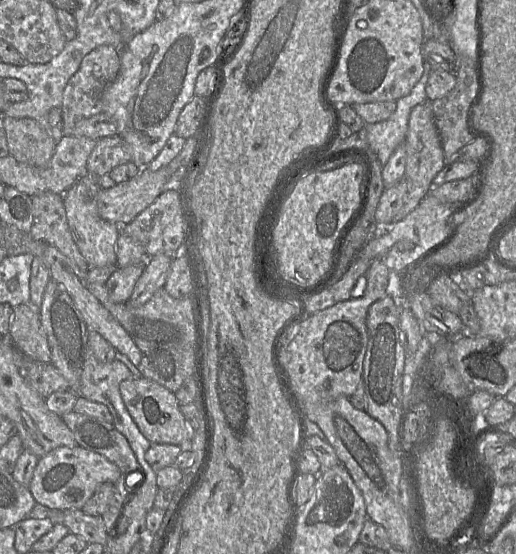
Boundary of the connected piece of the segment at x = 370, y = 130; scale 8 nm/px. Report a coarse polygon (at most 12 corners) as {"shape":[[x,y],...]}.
{"shape":[[432,69],[396,100],[386,120],[365,123],[369,146],[383,166],[405,141],[412,109],[427,100]]}

